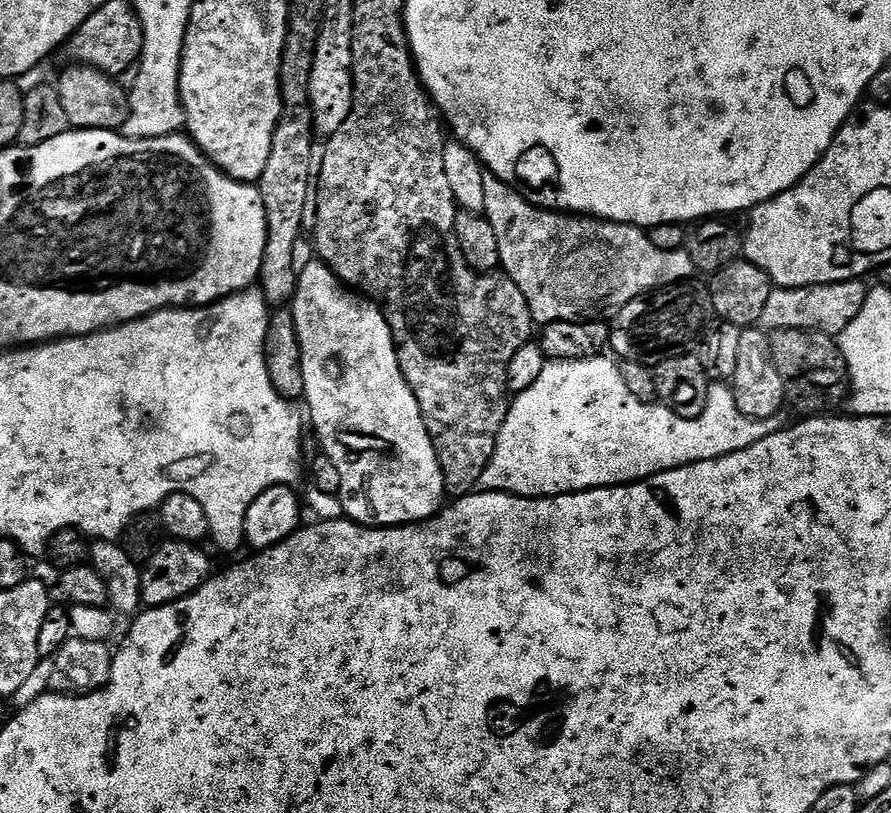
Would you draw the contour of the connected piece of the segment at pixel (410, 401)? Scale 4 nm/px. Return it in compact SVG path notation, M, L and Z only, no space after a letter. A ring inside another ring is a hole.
M313 258L310 266L306 266L306 270L302 270L296 277L296 294L290 301L290 311L296 319L296 333L300 339L300 349L302 350L303 399L308 400L308 412L312 415L312 424L316 427L316 436L320 439L321 446L324 447L321 448L323 455L329 456L334 462L334 466L338 466L338 474L342 478L338 501L340 500L341 506L344 507L343 515L355 523L377 528L398 528L402 524L419 524L432 519L446 504L444 471L440 469L440 460L436 457L436 448L432 445L432 439L426 430L422 410L418 406L418 402L400 369L396 343L381 305L345 286L323 260Z

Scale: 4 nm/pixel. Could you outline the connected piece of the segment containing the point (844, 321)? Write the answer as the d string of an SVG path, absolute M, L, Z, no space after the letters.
M863 279L834 282L833 284L815 284L805 288L773 287L766 307L762 309L759 327L769 333L782 330L806 330L807 332L824 332L830 337L839 337L866 302L870 291Z

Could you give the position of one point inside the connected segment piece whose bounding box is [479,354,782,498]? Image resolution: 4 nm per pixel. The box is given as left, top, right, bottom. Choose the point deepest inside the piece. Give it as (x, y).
(577, 428)

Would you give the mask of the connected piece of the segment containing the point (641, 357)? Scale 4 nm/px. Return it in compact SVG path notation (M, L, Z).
M681 282L671 284L669 288L658 288L655 292L648 293L647 296L640 296L634 302L630 302L610 324L610 348L616 351L615 355L621 361L629 360L655 366L664 360L669 360L675 356L687 356L693 351L692 348L701 343L706 329L709 327L710 319L710 297L707 287L699 288L696 282Z

